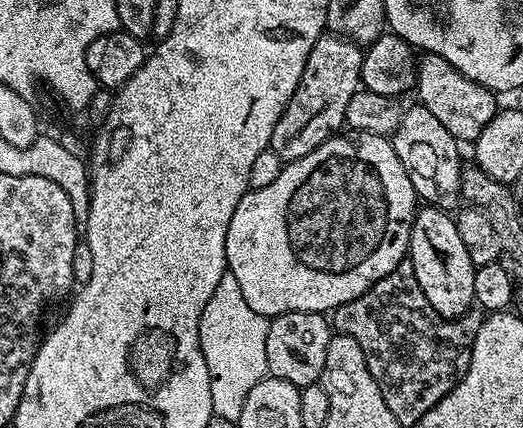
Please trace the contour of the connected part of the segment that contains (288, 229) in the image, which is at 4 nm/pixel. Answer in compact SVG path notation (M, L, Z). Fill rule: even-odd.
M366 131L360 133L338 133L327 140L319 149L307 153L307 157L286 162L281 168L279 177L271 181L271 185L263 185L263 189L245 192L245 196L235 205L235 214L231 216L231 225L227 225L227 261L228 274L239 281L239 290L247 300L247 305L255 309L255 313L266 317L291 313L292 311L320 311L332 313L347 301L362 295L368 287L375 286L387 273L391 273L407 258L409 254L409 238L413 228L413 217L419 210L419 200L411 185L411 177L403 169L399 157L395 157L392 142L384 135L372 135Z

